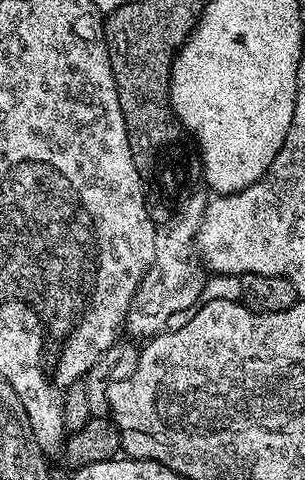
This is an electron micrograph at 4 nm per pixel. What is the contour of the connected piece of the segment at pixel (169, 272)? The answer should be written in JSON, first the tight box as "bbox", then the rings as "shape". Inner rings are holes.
{"bbox":[125,196,207,338],"shape":[[[206,196],[193,198],[188,205],[184,204],[181,211],[174,217],[156,228],[155,258],[147,268],[147,274],[141,279],[127,312],[125,333],[126,336],[131,336],[128,338],[156,337],[167,329],[171,315],[177,315],[178,312],[187,313],[192,307],[200,304],[204,296],[202,293],[205,269],[198,260],[193,259],[193,242],[195,233],[199,230],[199,224],[203,222],[203,212],[207,202]]]}

